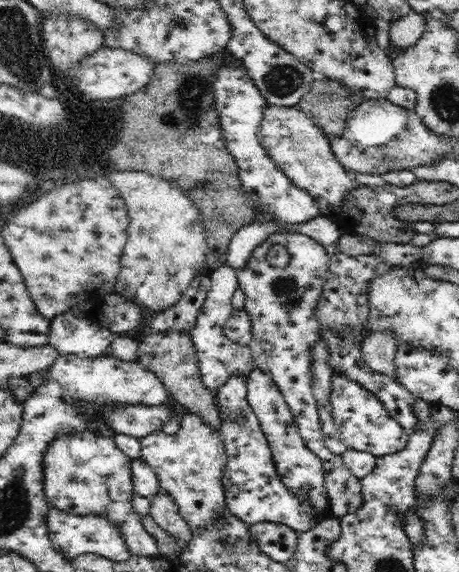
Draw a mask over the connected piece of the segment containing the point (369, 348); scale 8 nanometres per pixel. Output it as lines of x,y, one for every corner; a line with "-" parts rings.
377,331
364,338
362,357
371,369
395,379
394,358
399,347
393,331

